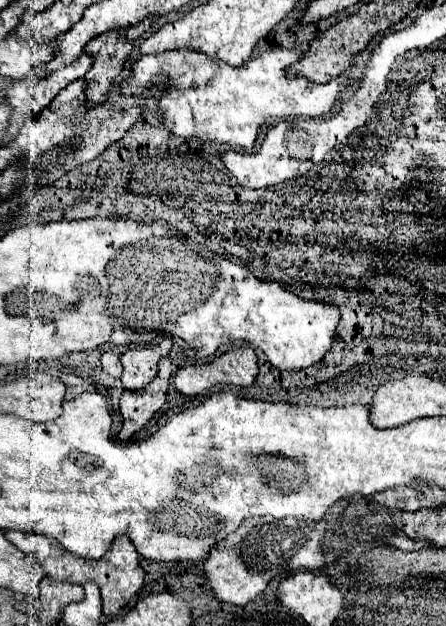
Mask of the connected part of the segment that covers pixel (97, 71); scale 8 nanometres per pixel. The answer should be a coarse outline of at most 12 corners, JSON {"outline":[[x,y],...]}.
{"outline":[[152,26],[96,36],[84,48],[94,56],[86,74],[90,102],[104,102],[124,70],[132,42]]}

